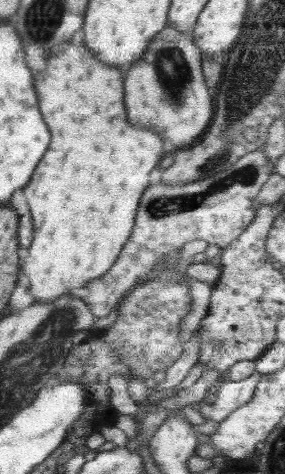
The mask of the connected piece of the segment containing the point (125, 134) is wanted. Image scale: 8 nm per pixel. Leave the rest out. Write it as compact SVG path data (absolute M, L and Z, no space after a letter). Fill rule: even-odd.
M77 43L77 45L69 45L57 53L53 53L53 57L47 59L46 67L43 71L37 74L35 77L35 93L37 93L37 99L39 99L39 111L49 127L51 133L51 145L49 145L49 151L43 155L41 163L37 165L29 185L24 187L23 195L27 199L27 205L29 205L29 211L33 215L33 225L35 225L35 235L33 235L33 243L29 245L27 249L27 257L23 259L23 265L21 265L20 271L23 271L27 277L29 277L29 293L33 297L33 302L39 304L45 304L46 302L56 301L64 294L71 294L75 289L85 290L85 285L97 277L101 277L104 273L109 271L109 268L115 263L117 256L121 253L133 225L135 225L135 213L137 213L137 207L139 207L139 199L143 195L143 191L149 187L149 173L157 167L157 163L161 161L161 153L163 153L163 141L159 141L159 137L149 131L149 129L137 129L137 127L131 127L127 123L127 115L125 115L125 105L123 105L123 79L121 79L121 71L119 69L109 69L105 67L105 63L101 65L99 59L93 57L93 53L87 49L87 45L83 43Z

